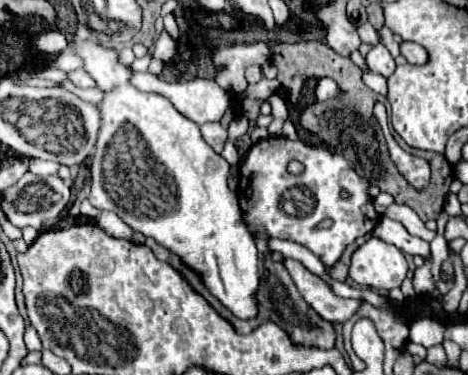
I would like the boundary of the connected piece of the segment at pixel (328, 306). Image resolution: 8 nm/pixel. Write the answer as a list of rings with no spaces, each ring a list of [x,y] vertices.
[[[285,259],[285,267],[287,267],[289,275],[293,277],[303,299],[309,303],[309,307],[315,309],[315,313],[321,319],[325,319],[333,325],[345,323],[355,313],[355,307],[359,307],[361,301],[337,297],[317,275],[313,275],[309,269],[305,269],[299,261]]]

